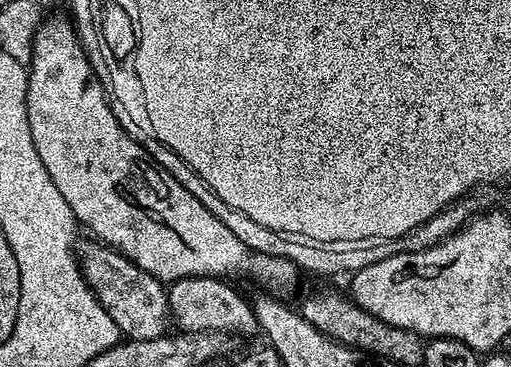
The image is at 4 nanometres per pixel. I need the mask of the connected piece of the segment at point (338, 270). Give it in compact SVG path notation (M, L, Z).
M142 133L138 138L156 164L166 169L166 173L170 173L170 177L174 177L174 181L178 181L182 189L190 189L190 193L194 193L194 197L198 197L198 201L202 201L202 205L206 205L206 209L210 209L210 213L214 213L214 217L218 217L218 221L222 221L222 225L226 225L226 229L230 229L230 233L234 233L234 237L242 241L242 245L254 249L256 253L266 253L270 257L286 257L304 273L308 271L321 271L324 275L340 275L343 271L355 273L366 269L366 265L386 261L386 257L394 257L398 253L414 253L422 249L430 249L434 245L443 243L444 239L453 235L455 231L459 231L474 215L471 198L461 197L438 213L434 213L434 217L422 221L422 225L398 237L366 237L366 241L314 241L314 237L266 229L266 225L258 225L258 221L246 217L246 213L238 213L230 209L230 205L226 205L226 201L222 201L222 197L218 197L218 193L214 193L214 189L210 189L210 185L206 185L206 181L202 181L202 177L198 177L198 173L194 173L194 169L190 169L190 165L186 165L182 157L178 157L178 153L174 153L174 149L160 147L160 143L156 143L156 139L152 139L152 135L146 133Z

